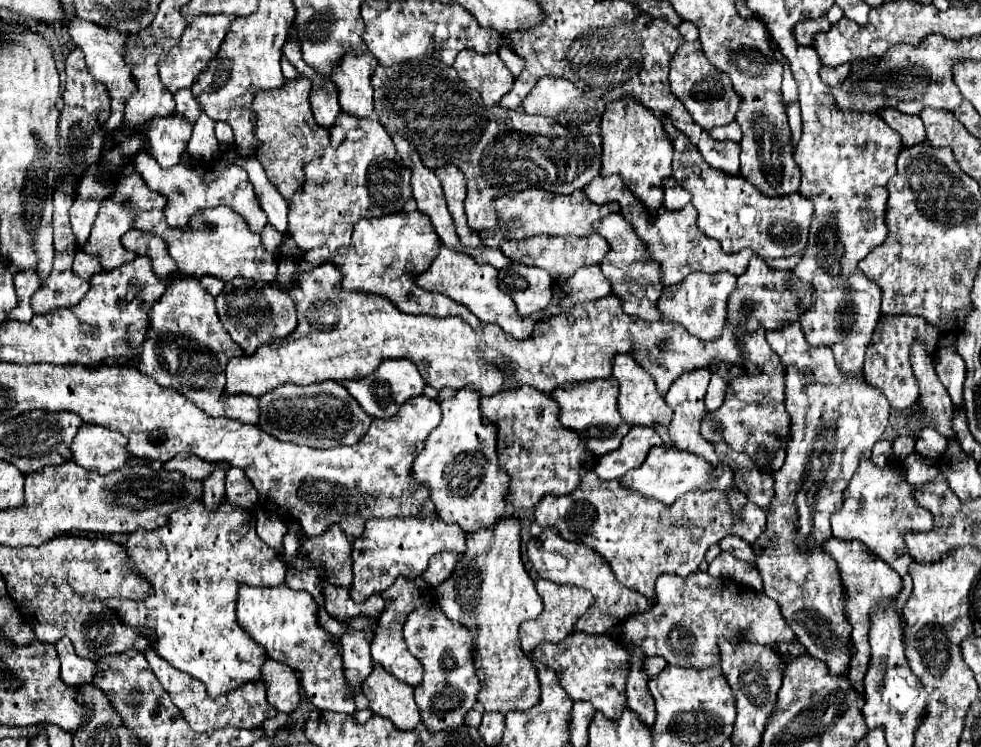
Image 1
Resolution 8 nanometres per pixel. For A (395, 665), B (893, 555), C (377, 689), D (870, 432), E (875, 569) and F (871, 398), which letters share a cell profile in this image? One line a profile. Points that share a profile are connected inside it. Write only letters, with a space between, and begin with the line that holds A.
A
B
C
D F
E

